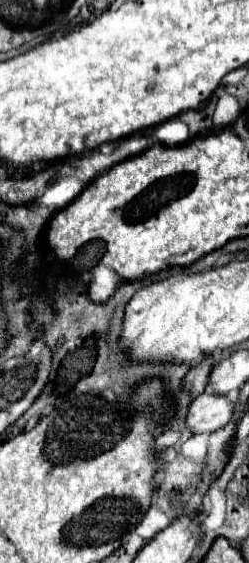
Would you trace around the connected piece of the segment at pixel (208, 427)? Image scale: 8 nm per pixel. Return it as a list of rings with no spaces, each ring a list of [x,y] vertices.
[[[202,392],[190,406],[186,414],[188,430],[198,434],[212,434],[228,424],[232,416],[232,402],[228,398]]]

